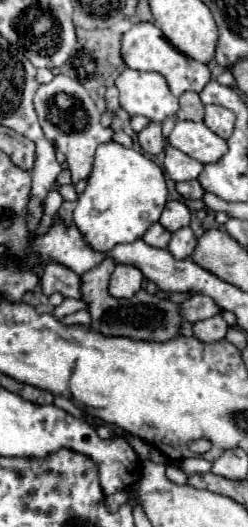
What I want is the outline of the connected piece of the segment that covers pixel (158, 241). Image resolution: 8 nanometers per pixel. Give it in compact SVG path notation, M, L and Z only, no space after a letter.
M154 223L148 231L146 231L146 235L142 237L148 245L152 245L152 247L166 247L168 245L168 241L170 241L170 231L166 231L160 223Z

